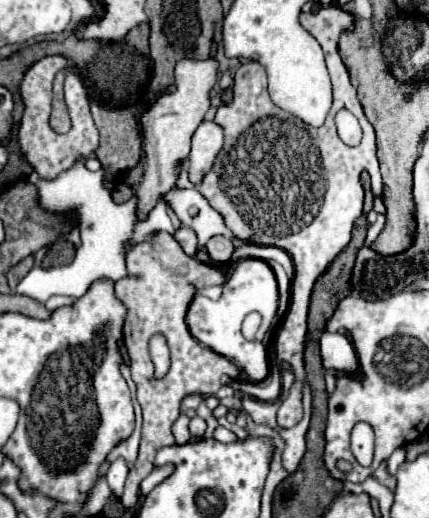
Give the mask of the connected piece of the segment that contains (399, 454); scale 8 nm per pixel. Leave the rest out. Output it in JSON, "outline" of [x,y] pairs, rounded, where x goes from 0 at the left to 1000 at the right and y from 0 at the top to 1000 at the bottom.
{"outline":[[[935,863],[935,867],[921,867],[916,871],[916,878],[902,886],[902,909],[911,913],[911,917],[921,917],[925,913],[925,905],[930,905],[930,898],[944,890],[944,863]]]}

